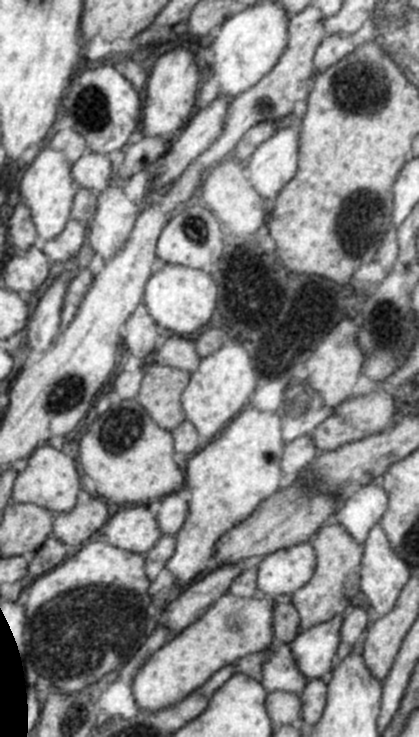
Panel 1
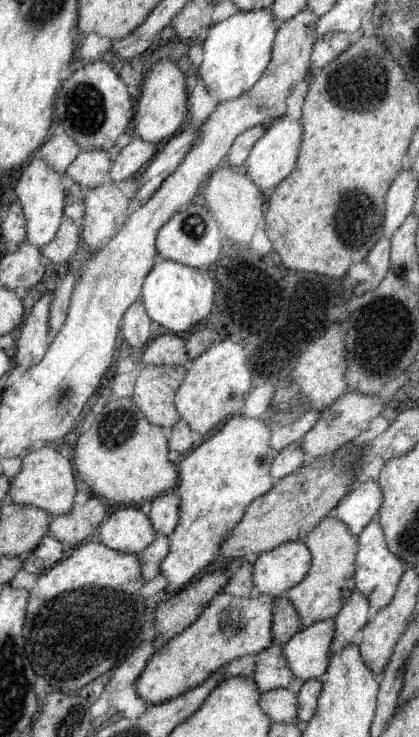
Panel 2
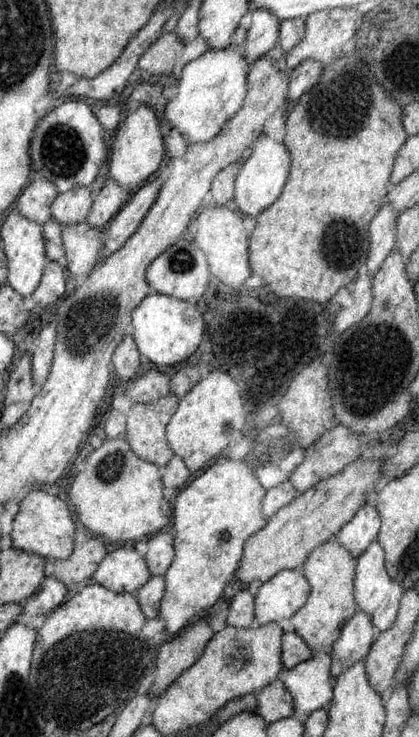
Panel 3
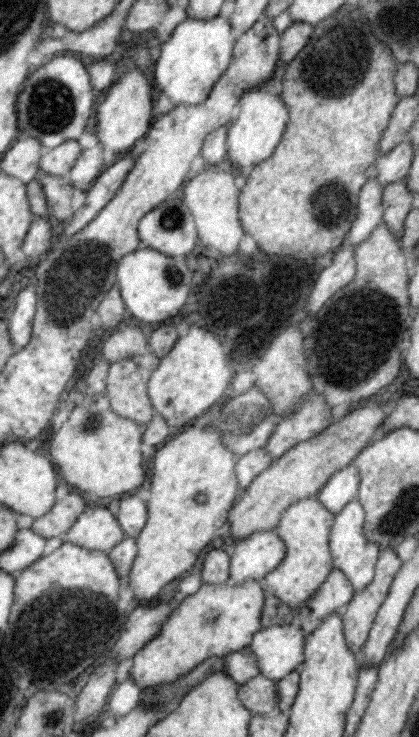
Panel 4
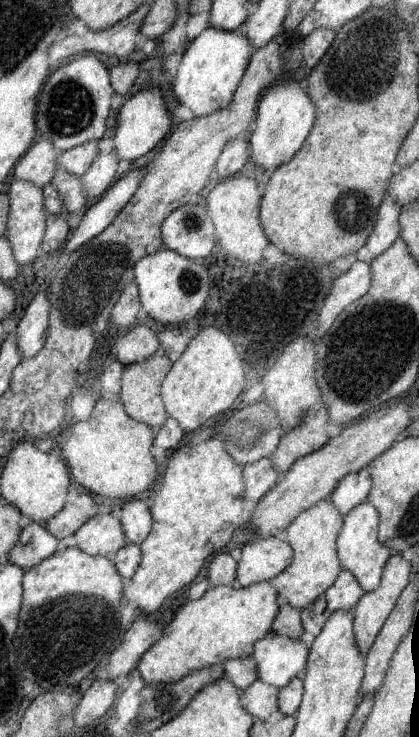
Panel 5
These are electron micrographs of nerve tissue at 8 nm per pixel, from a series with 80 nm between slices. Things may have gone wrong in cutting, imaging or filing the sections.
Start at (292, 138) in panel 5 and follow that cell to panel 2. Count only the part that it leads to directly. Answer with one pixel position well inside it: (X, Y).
(272, 161)

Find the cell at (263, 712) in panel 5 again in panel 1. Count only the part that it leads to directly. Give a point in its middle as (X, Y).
(285, 708)

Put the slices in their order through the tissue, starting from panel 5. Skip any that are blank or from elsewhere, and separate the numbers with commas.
5, 4, 3, 2, 1

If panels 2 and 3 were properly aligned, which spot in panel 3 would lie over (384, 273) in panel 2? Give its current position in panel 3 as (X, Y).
(375, 300)

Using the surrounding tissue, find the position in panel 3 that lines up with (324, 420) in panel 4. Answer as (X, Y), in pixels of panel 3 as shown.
(339, 457)

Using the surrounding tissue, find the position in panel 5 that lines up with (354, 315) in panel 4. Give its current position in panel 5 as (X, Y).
(372, 324)

